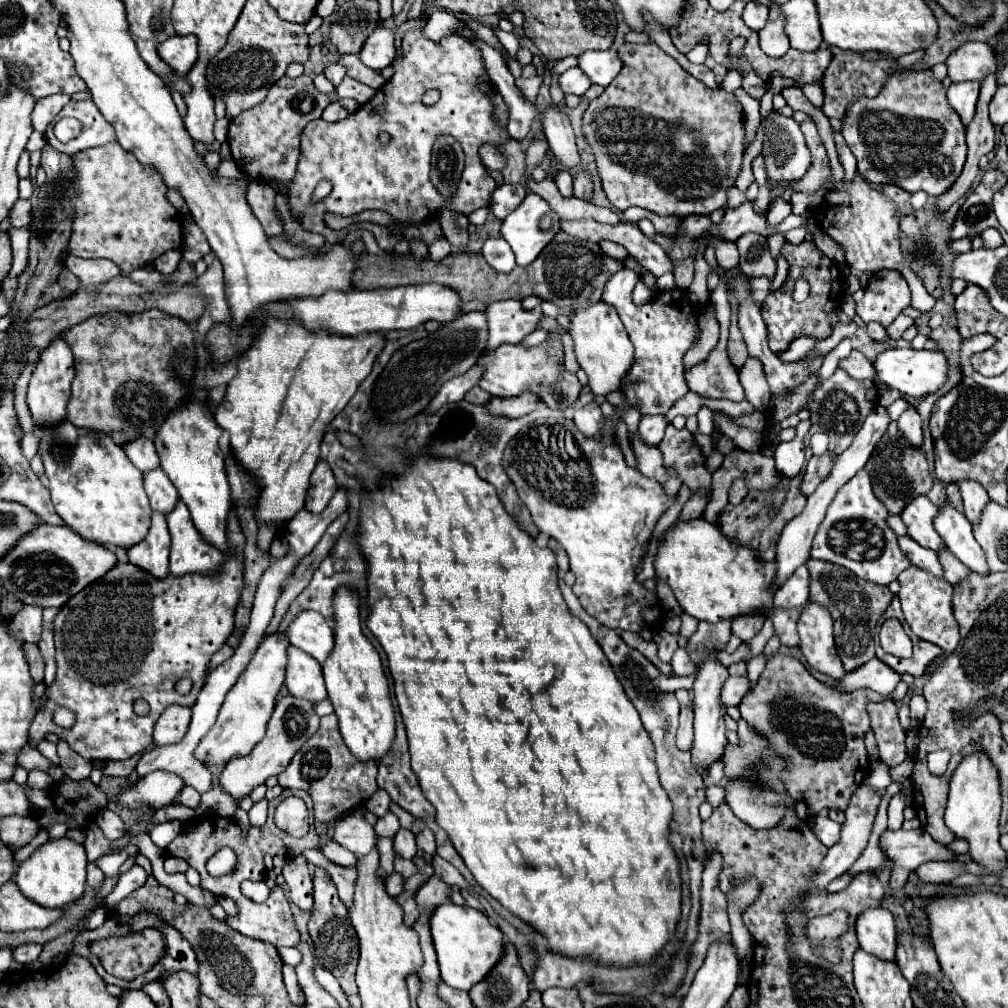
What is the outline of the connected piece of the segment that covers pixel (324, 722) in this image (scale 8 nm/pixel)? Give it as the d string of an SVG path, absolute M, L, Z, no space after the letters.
M329 714L321 718L319 730L299 748L285 772L279 774L279 786L305 790L313 798L315 822L329 824L331 820L343 816L347 808L363 806L377 792L375 776L377 764L373 760L367 764L359 764L359 760L355 760L351 752L347 752L347 746L343 744L343 738L339 734L337 716Z

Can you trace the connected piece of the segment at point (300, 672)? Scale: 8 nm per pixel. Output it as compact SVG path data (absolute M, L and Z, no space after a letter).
M289 646L289 666L287 666L287 680L285 686L291 696L303 698L309 702L321 702L327 698L325 682L321 666L311 660L303 650Z

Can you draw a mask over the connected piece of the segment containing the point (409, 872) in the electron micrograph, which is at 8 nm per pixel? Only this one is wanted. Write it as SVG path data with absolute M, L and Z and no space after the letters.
M397 858L395 860L395 872L399 872L403 878L409 878L417 872L417 866L411 862L411 860L403 860L403 858Z

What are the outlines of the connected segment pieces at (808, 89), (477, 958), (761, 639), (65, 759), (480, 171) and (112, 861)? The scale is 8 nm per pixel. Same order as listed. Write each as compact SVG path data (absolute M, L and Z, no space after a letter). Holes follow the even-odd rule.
M821 82L819 84L805 84L801 86L803 94L815 104L815 106L823 106L823 88L821 88Z
M447 902L433 912L431 934L441 968L441 980L459 990L471 990L475 984L485 980L505 950L503 932L493 926L483 912L469 906L457 906L453 902Z
M765 620L765 624L763 624L763 628L747 642L747 646L749 646L749 654L743 658L743 662L749 662L751 658L755 658L755 656L759 656L761 652L763 652L763 648L765 648L765 644L767 644L767 640L773 636L773 626L771 626L771 620Z
M63 740L57 742L57 750L59 750L59 758L61 758L61 770L65 772L67 778L71 778L75 782L81 782L81 780L89 778L89 772L93 770L91 762L79 758L77 752L73 752L69 748L69 744L63 742Z
M421 28L409 30L405 34L403 50L405 50L405 56L393 60L393 64L391 64L395 68L393 78L387 80L387 84L383 88L379 88L377 94L367 104L363 104L357 112L353 112L349 118L345 118L341 122L333 122L333 124L319 118L315 122L307 124L307 128L303 130L301 158L297 164L297 174L295 174L295 178L289 186L289 192L287 192L289 206L291 206L293 216L301 218L303 228L307 228L309 232L323 234L327 238L327 244L335 244L341 238L345 238L347 230L327 228L323 222L325 212L333 212L333 214L341 214L341 216L355 216L355 214L361 214L363 210L385 210L387 214L391 214L393 218L399 220L397 226L383 228L383 226L377 226L373 222L355 222L349 226L349 230L353 230L353 228L371 230L377 238L377 244L381 248L389 250L401 240L401 224L427 220L427 218L435 216L443 208L443 204L469 216L473 210L487 206L493 190L497 188L495 180L485 172L485 166L483 166L477 150L481 144L505 144L511 138L509 138L507 130L495 126L493 102L489 96L489 90L493 90L493 84L491 84L491 80L487 80L487 72L483 72L483 60L479 60L479 52L475 52L475 48L471 48L469 40L463 40L463 36L447 36L447 38L439 40L437 44L431 40L423 40ZM431 88L439 90L441 98L435 106L423 106L421 96ZM379 132L389 132L391 142L387 146L383 146L377 140ZM439 134L455 136L455 140L461 144L463 152L467 152L465 170L463 170L459 188L451 200L443 200L435 192L435 186L429 180L431 146ZM323 178L333 182L333 192L325 200L313 204L311 194L313 194L315 186L319 184L319 180L323 180Z
M119 850L115 854L107 854L103 858L97 860L97 866L107 874L107 876L117 876L119 874L119 866L127 860L127 852L125 850Z

